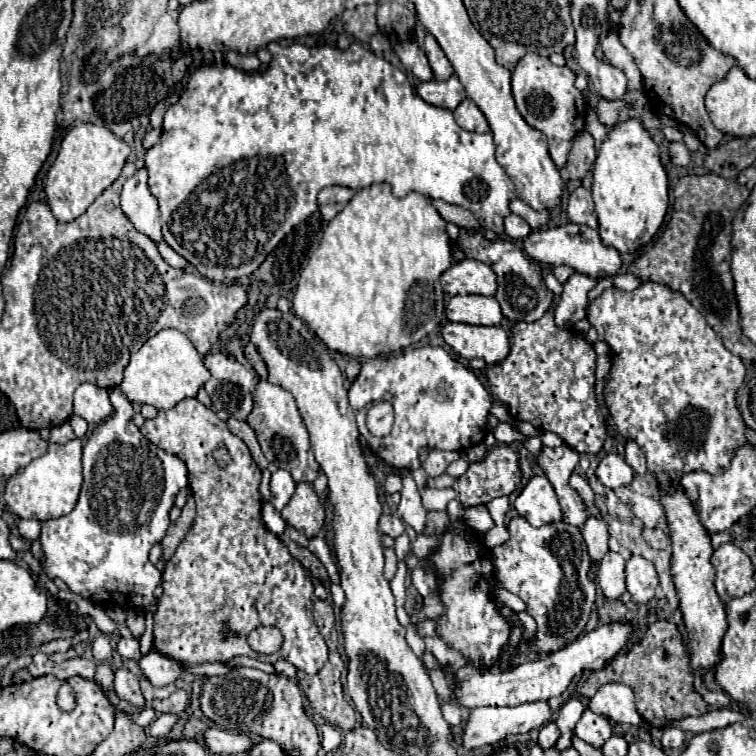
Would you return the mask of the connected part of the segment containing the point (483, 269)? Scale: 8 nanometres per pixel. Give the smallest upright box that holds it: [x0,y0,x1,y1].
[442,259,496,295]

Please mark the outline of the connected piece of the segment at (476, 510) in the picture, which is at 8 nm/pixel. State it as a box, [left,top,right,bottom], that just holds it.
[468,505,494,534]

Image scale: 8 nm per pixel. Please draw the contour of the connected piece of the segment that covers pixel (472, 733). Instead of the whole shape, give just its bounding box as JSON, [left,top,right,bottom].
[464,701,552,749]

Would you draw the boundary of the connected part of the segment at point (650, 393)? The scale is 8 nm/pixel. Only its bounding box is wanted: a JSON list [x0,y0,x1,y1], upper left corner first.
[588,281,748,473]

